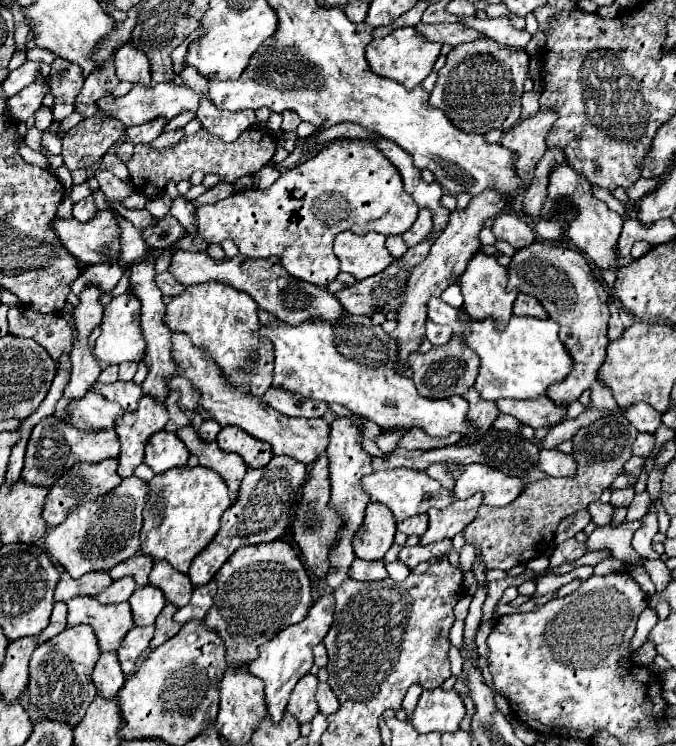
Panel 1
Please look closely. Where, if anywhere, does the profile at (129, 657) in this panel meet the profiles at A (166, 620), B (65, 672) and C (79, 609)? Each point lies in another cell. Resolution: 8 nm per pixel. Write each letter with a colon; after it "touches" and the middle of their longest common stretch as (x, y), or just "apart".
A: touches (153, 635)
B: apart
C: touches (123, 638)

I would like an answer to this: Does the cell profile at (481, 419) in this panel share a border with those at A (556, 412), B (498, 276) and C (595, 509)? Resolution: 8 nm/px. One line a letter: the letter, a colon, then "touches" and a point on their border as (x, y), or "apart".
A: touches (497, 407)
B: apart
C: apart

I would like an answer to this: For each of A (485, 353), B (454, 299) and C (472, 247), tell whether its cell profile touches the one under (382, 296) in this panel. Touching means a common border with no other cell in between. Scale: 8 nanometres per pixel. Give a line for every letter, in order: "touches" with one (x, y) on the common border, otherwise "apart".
A: apart
B: apart
C: touches (404, 292)

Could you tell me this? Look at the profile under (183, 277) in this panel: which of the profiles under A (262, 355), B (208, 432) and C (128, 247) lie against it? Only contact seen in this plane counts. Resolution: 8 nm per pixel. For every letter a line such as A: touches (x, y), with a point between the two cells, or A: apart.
A: touches (221, 283)
B: apart
C: apart

